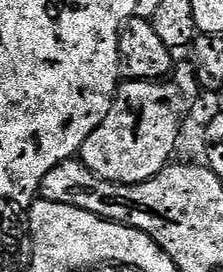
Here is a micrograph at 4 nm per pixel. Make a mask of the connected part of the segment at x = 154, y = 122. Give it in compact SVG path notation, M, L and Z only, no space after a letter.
M194 64L174 66L173 72L167 80L157 81L132 81L124 80L115 93L115 102L109 107L109 115L85 139L77 154L78 160L82 161L93 175L97 175L106 181L112 181L115 185L136 185L142 181L148 181L153 175L157 175L172 160L175 153L175 144L179 141L179 132L183 129L183 120L195 101L195 96L201 93L201 86L197 69Z

